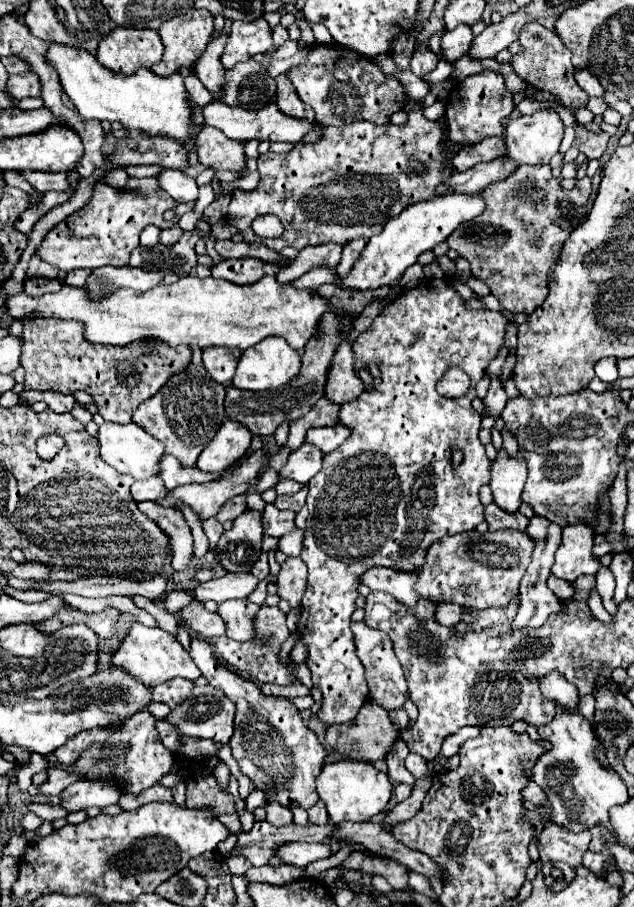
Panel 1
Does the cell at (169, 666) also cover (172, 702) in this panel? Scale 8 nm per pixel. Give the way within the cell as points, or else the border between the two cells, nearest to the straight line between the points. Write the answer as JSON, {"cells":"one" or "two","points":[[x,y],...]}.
{"cells":"two","points":[[152,689],[155,686],[158,686],[159,684],[167,683],[169,680],[178,677],[195,681]]}

